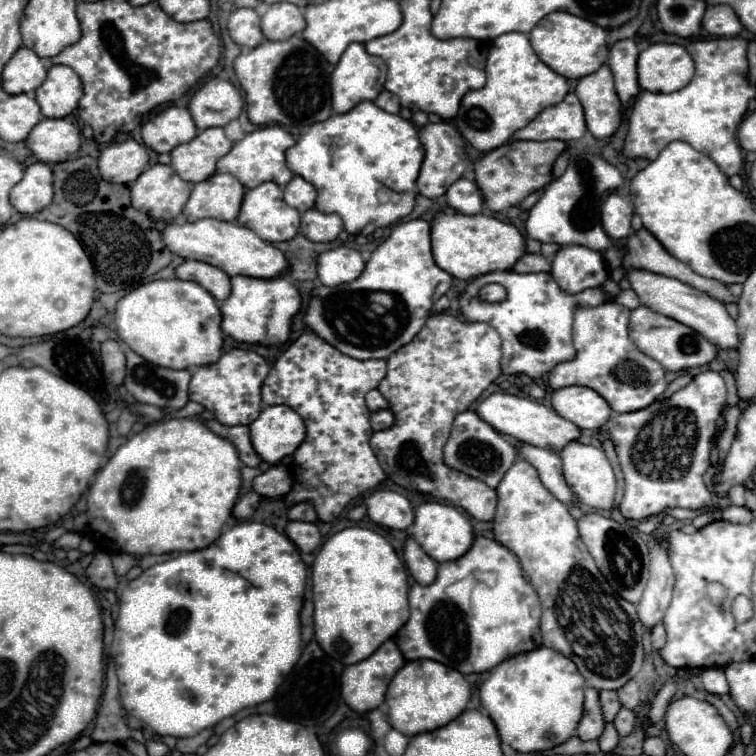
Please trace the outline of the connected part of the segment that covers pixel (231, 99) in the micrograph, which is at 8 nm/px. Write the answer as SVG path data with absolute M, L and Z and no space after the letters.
M218 77L206 81L188 103L198 129L228 125L240 115L242 107L242 93L230 81L222 81Z

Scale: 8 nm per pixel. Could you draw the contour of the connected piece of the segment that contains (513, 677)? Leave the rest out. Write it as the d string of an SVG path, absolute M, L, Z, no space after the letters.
M538 647L510 657L492 669L480 687L480 701L506 745L520 753L540 753L574 735L582 717L584 687L584 679L572 659L554 649Z

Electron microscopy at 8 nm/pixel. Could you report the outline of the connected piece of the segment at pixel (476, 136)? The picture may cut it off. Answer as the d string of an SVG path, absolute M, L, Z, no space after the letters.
M506 33L492 41L486 77L488 81L482 89L468 91L462 97L460 111L454 119L462 137L482 153L508 143L516 129L528 125L540 109L560 103L568 93L568 81L538 59L526 33Z

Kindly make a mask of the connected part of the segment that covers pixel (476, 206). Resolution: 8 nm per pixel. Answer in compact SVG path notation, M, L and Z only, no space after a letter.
M460 179L460 181L452 183L446 193L446 199L448 199L448 205L452 209L456 209L458 213L476 215L482 211L482 197L480 197L480 191L476 189L474 181Z

